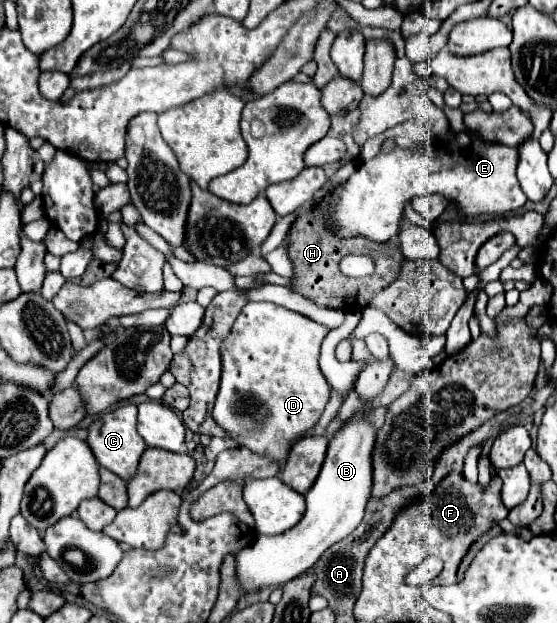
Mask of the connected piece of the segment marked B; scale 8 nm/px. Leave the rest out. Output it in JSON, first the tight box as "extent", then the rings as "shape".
{"extent":[236,359,392,595],"shape":[[[386,359],[386,361],[376,361],[374,365],[366,367],[360,373],[354,391],[360,395],[362,409],[356,411],[330,439],[322,471],[316,483],[306,493],[308,509],[302,521],[296,527],[288,529],[286,533],[274,537],[258,535],[256,541],[244,551],[240,551],[240,555],[236,557],[236,577],[240,581],[242,595],[256,593],[258,589],[268,585],[278,587],[306,573],[332,543],[350,535],[362,521],[372,491],[372,451],[378,433],[378,429],[372,425],[370,419],[374,413],[372,401],[384,391],[390,371],[392,371],[392,361]]]}

